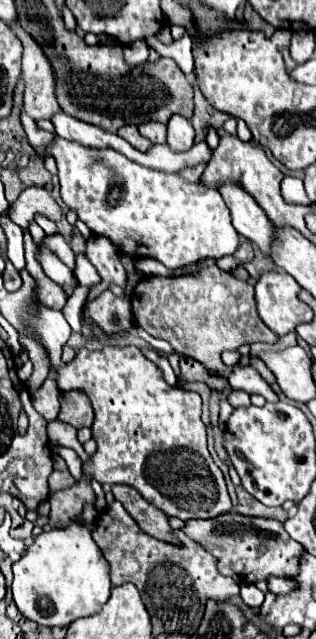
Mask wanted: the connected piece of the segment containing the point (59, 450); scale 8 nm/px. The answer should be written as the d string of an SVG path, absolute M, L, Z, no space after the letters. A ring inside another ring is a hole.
M60 445L54 447L54 452L66 461L68 471L75 478L75 480L78 481L82 476L82 461L78 457L77 453L70 448Z

